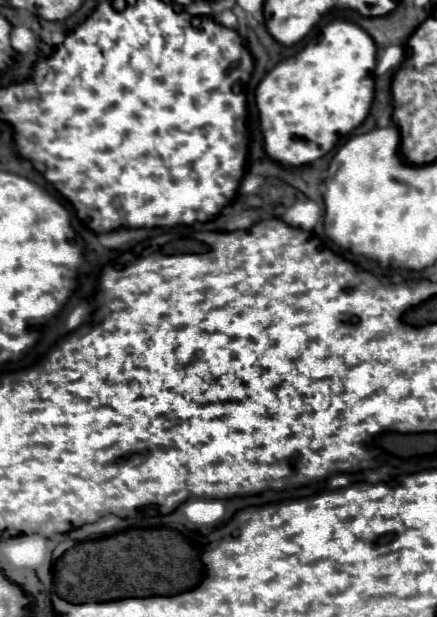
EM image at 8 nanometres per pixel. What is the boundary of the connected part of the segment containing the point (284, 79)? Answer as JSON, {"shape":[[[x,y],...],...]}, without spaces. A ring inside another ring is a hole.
{"shape":[[[334,20],[324,28],[324,34],[312,40],[300,54],[274,66],[256,88],[258,124],[264,138],[264,152],[270,160],[288,170],[302,168],[314,160],[326,156],[338,138],[350,134],[368,116],[374,98],[374,72],[376,46],[374,40],[356,24],[346,20]]]}

